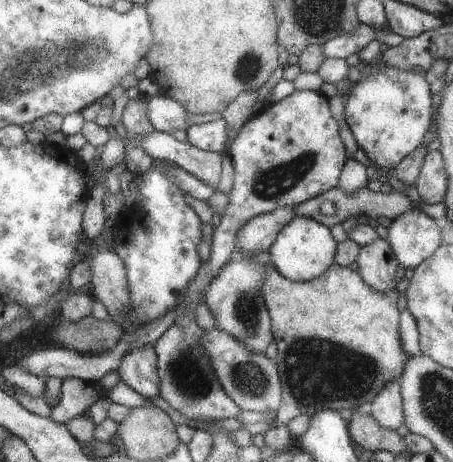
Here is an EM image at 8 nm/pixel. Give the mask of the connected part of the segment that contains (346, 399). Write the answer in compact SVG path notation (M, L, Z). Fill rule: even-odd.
M335 262L322 275L317 278L299 282L285 278L276 268L270 263L264 268L264 277L260 280L260 291L266 304L267 310L271 319L271 330L273 340L277 346L277 356L275 356L276 365L278 368L281 389L281 404L276 412L275 426L288 424L293 418L300 414L313 415L319 411L338 411L349 409L353 410L359 406L366 407L376 398L378 392L384 388L387 381L397 379L402 375L406 360L409 356L403 352L402 346L405 344L400 338L399 321L400 312L397 309L398 290L395 288L386 293L379 293L375 289L367 286L367 283L362 279L362 276L350 267L337 265Z

